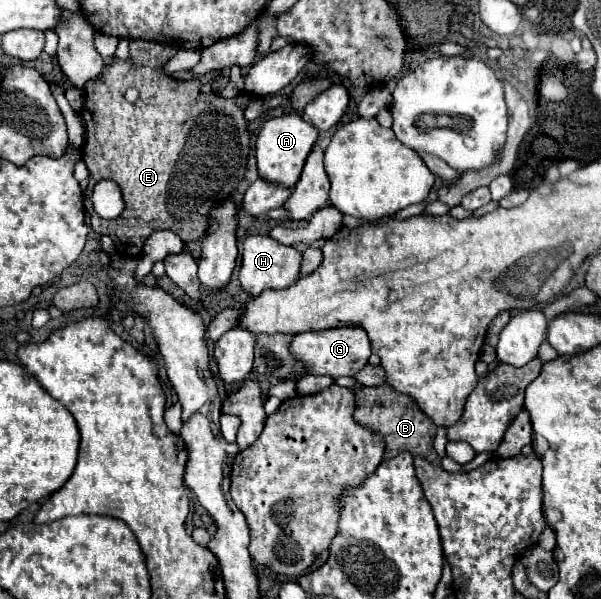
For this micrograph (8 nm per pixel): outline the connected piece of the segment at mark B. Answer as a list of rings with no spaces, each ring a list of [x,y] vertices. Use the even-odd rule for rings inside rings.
[[[382,383],[376,387],[360,387],[354,389],[356,395],[356,411],[354,411],[354,419],[360,425],[368,425],[374,431],[382,433],[384,441],[386,441],[386,453],[384,459],[394,457],[402,451],[412,453],[414,457],[426,457],[428,461],[434,461],[438,455],[432,447],[434,435],[436,435],[436,425],[432,425],[432,421],[428,421],[428,417],[424,417],[424,413],[420,413],[420,409],[416,409],[416,403],[404,395],[404,393],[396,393],[390,385]]]

